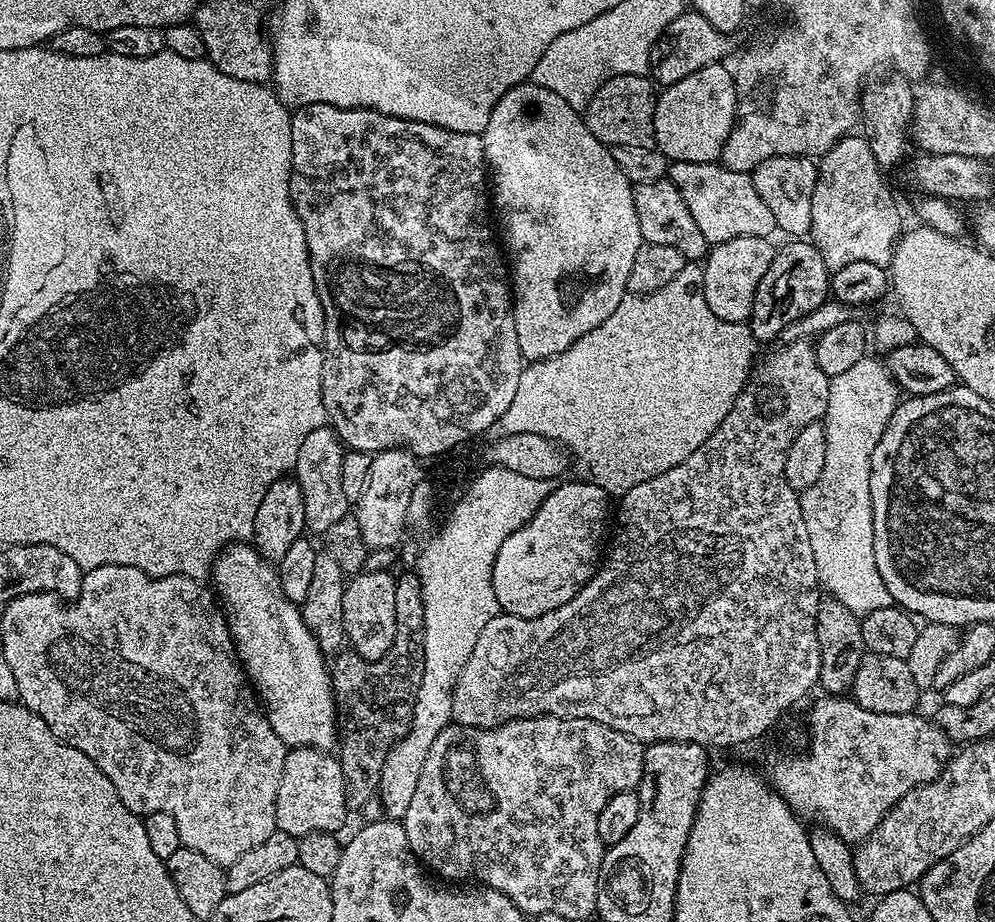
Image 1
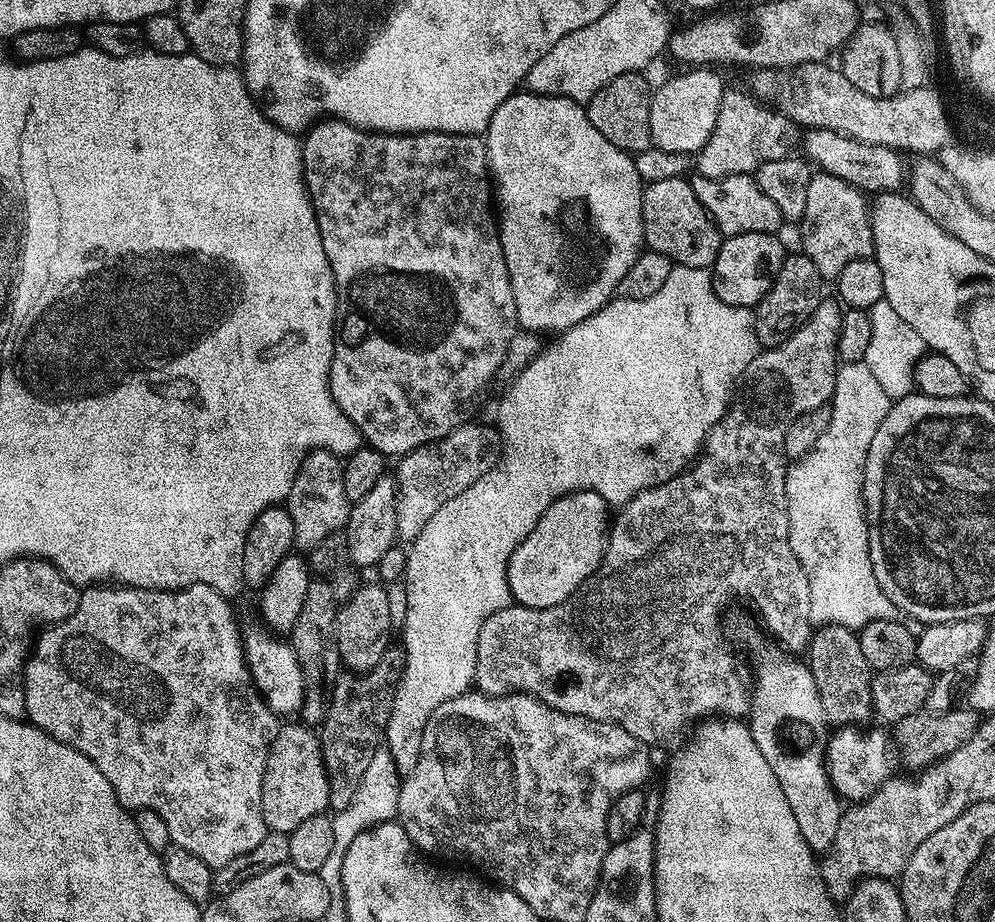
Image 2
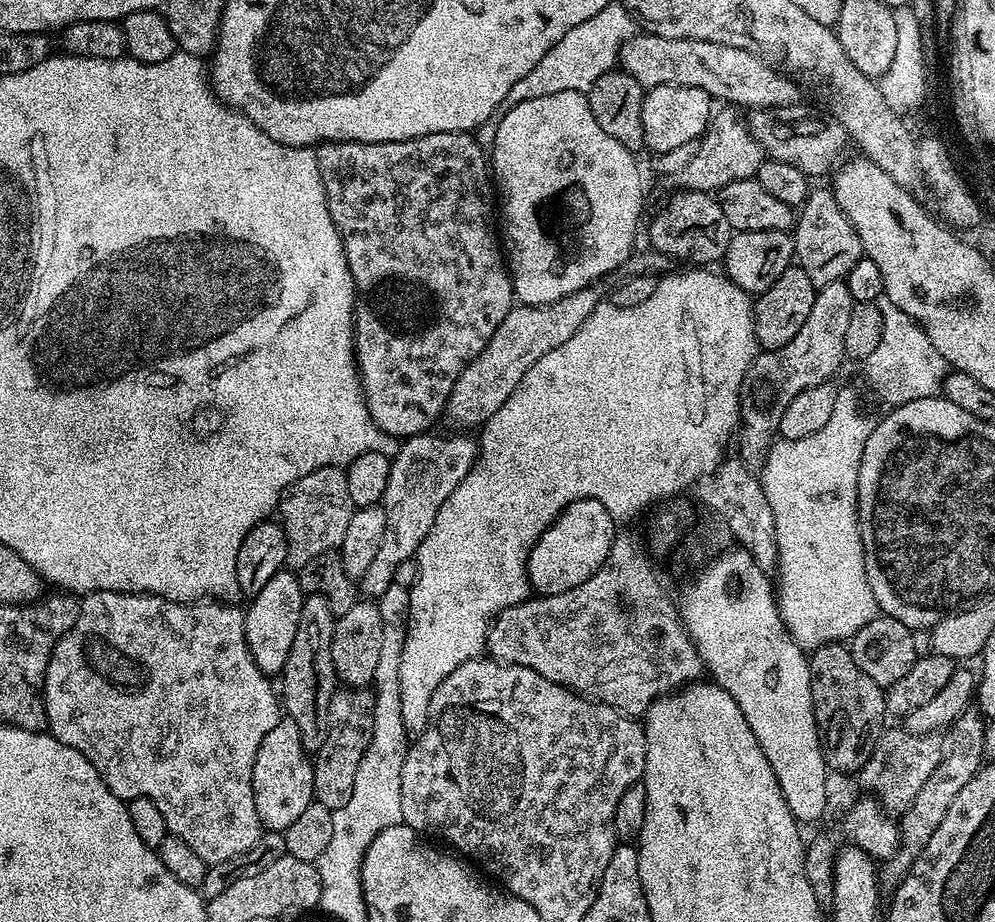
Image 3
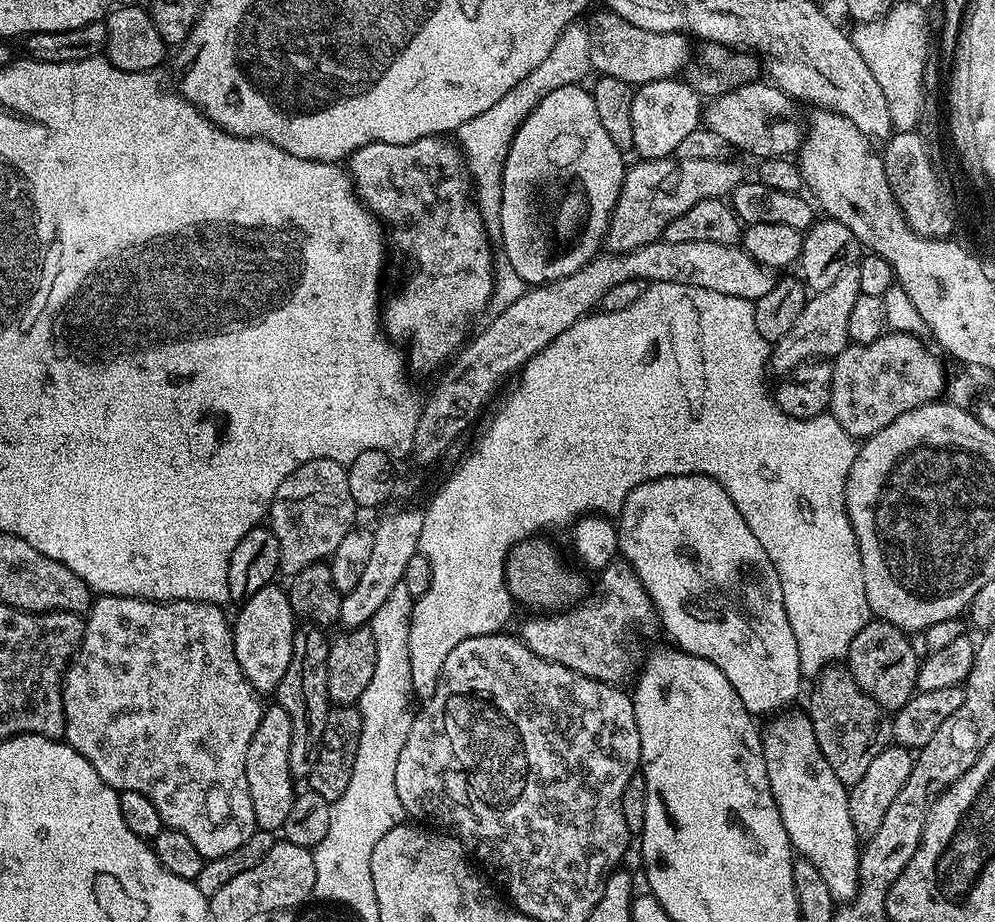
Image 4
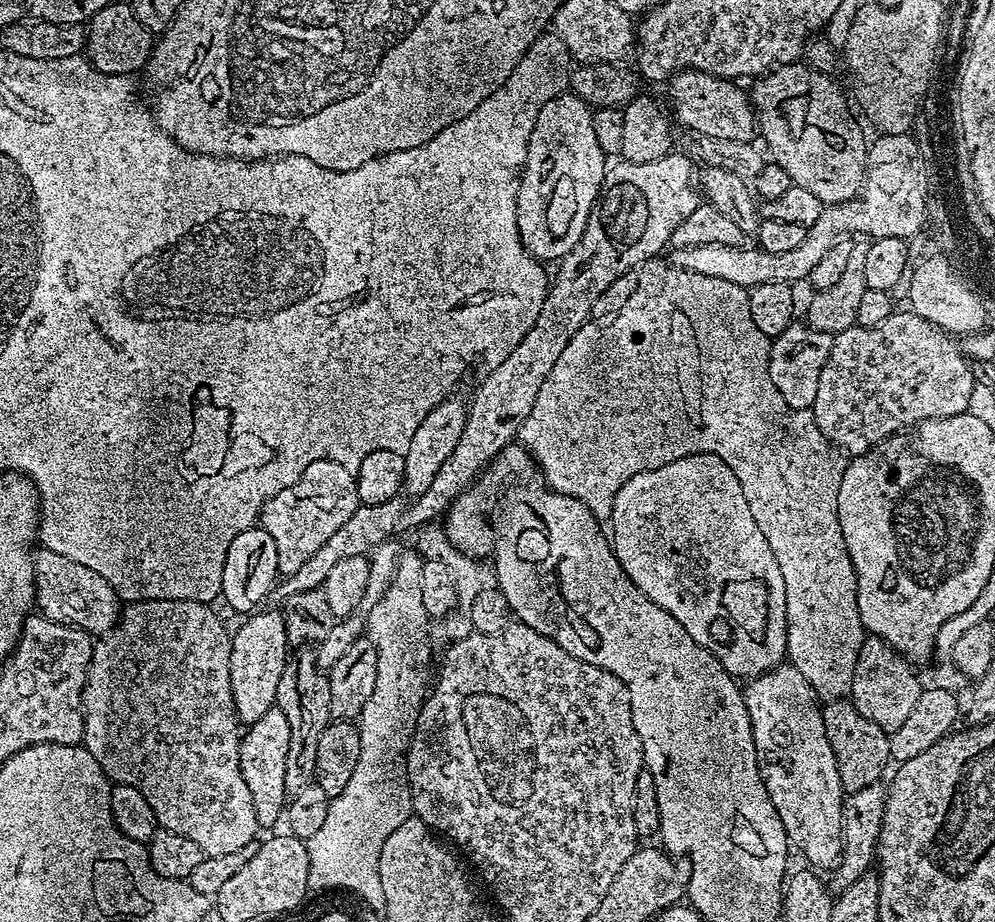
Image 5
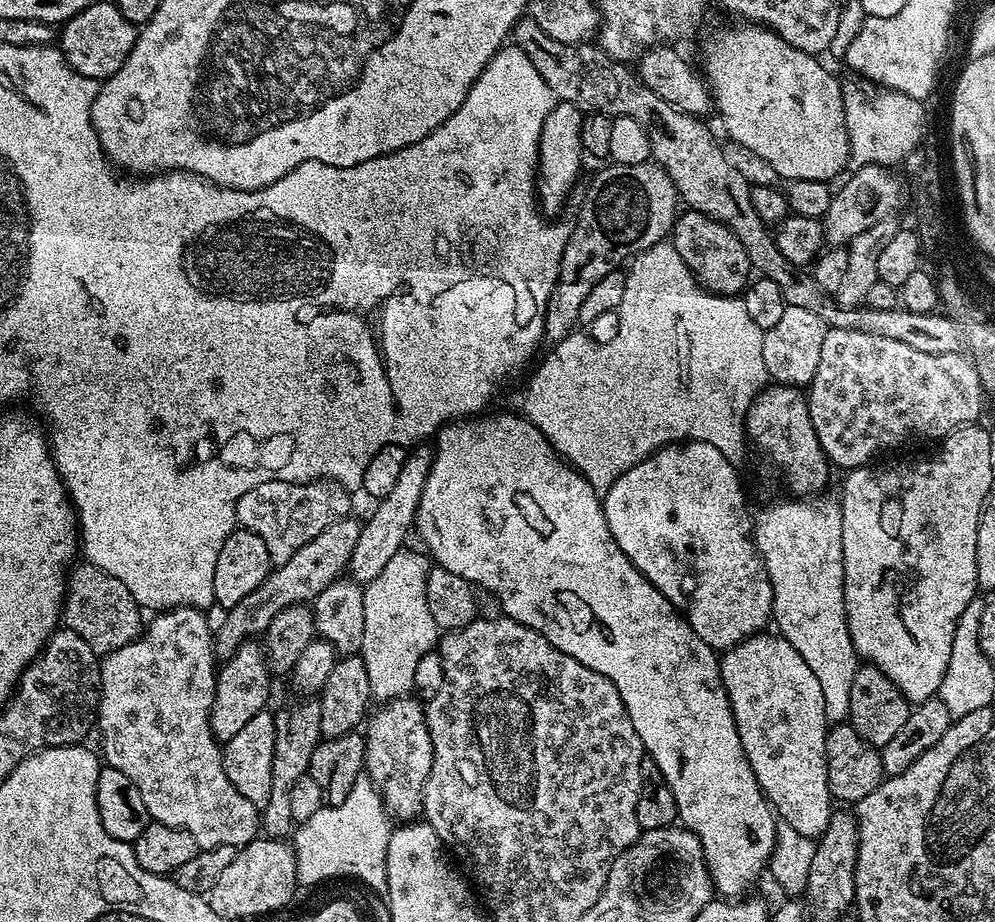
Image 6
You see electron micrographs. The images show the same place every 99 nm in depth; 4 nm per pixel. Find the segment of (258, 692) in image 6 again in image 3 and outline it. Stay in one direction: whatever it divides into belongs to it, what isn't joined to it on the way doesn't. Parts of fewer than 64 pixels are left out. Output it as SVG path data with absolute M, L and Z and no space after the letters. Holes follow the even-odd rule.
M282 570L258 590L258 594L247 601L244 625L246 640L255 664L267 676L279 675L289 657L293 646L295 631L298 630L298 619L302 614L302 602L306 593L300 585L299 575L292 570Z

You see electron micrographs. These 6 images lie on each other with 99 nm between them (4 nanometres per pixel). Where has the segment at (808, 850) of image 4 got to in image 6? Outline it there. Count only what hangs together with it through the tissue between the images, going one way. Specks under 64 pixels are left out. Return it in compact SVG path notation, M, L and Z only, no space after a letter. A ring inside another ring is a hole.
M772 630L747 636L727 649L719 657L719 662L724 689L732 703L732 713L738 726L738 738L742 738L742 750L746 750L746 758L754 770L758 786L783 823L804 836L820 837L832 817L834 801L828 785L826 754L830 722L826 718L826 698L822 698L822 685L818 683L818 678L814 678L814 670L806 666L802 654L790 646L786 637Z

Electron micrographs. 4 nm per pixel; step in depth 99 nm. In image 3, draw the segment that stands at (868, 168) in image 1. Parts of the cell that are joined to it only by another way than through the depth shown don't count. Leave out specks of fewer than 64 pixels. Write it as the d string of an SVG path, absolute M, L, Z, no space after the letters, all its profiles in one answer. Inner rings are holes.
M813 187L804 203L799 205L794 229L796 242L795 263L814 282L818 289L830 282L838 282L847 277L849 270L864 256L864 242L857 225L846 218L842 206L838 206L831 187Z

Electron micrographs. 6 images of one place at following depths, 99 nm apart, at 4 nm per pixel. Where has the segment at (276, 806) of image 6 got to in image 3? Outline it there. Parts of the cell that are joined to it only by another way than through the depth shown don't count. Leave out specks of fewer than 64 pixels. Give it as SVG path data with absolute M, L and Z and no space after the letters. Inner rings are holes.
M305 595L302 602L302 614L298 619L298 630L295 631L293 646L290 647L289 657L286 658L282 671L284 678L284 692L282 688L282 708L287 719L293 720L298 726L298 734L302 738L304 751L315 754L322 750L322 742L326 742L328 729L328 707L330 698L335 694L338 681L334 670L334 654L332 653L332 639L336 621L330 611L330 602L324 596Z

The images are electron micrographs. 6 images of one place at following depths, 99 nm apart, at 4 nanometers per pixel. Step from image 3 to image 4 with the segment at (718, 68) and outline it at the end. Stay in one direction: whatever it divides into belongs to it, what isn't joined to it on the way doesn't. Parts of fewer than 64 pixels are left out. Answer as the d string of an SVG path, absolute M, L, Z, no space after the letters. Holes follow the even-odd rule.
M601 10L593 18L588 28L588 37L592 68L598 70L600 76L618 78L633 86L679 77L692 52L688 45L689 37L685 33L642 30L642 26L634 26L634 22L626 22L626 18L607 10Z

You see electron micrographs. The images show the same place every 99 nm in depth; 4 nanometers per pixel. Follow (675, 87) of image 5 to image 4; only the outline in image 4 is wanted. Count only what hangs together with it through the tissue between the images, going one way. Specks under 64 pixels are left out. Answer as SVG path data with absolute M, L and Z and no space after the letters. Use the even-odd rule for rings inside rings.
M753 82L730 88L715 97L712 105L707 105L702 120L710 131L728 144L729 149L741 148L755 158L766 156L791 157L806 139L806 124L796 113L797 103L787 96L775 83Z

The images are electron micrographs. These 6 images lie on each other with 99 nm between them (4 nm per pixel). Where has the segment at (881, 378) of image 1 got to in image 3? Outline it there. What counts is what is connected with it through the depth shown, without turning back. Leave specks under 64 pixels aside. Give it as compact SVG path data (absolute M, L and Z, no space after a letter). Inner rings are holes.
M841 387L836 393L834 414L830 414L830 422L826 422L826 426L822 426L822 430L818 430L806 438L798 438L797 440L777 439L772 447L768 449L758 473L760 485L766 494L766 502L770 502L770 510L774 512L776 559L778 561L778 573L780 572L780 584L778 580L780 617L784 619L784 625L787 626L789 634L805 650L815 650L824 644L851 641L855 632L862 630L862 626L866 626L866 622L870 622L878 615L874 590L870 590L870 582L866 574L864 547L862 546L862 534L860 533L860 511L856 505L856 499L858 498L858 470L862 462L862 450L866 450L866 438L870 438L873 423L873 417L868 417L860 409L859 394L852 388Z

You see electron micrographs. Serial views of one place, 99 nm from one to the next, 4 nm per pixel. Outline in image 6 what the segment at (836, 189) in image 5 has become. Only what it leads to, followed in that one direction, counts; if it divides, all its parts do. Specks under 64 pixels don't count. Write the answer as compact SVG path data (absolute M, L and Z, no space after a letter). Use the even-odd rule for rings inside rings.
M736 22L733 28L722 29L704 48L704 68L702 67L702 72L706 77L707 83L710 85L715 111L717 113L720 111L720 116L724 119L724 128L728 131L727 139L731 143L741 144L747 150L752 150L759 157L766 159L767 162L770 162L771 166L774 166L774 170L778 172L780 177L788 182L794 180L823 180L825 182L832 182L832 179L847 164L850 164L852 151L850 150L848 131L846 130L844 89L841 81L839 79L836 81L816 60L819 59L813 53L798 50L794 46L790 46L790 42L782 39L777 32L771 32L769 28L751 22Z

